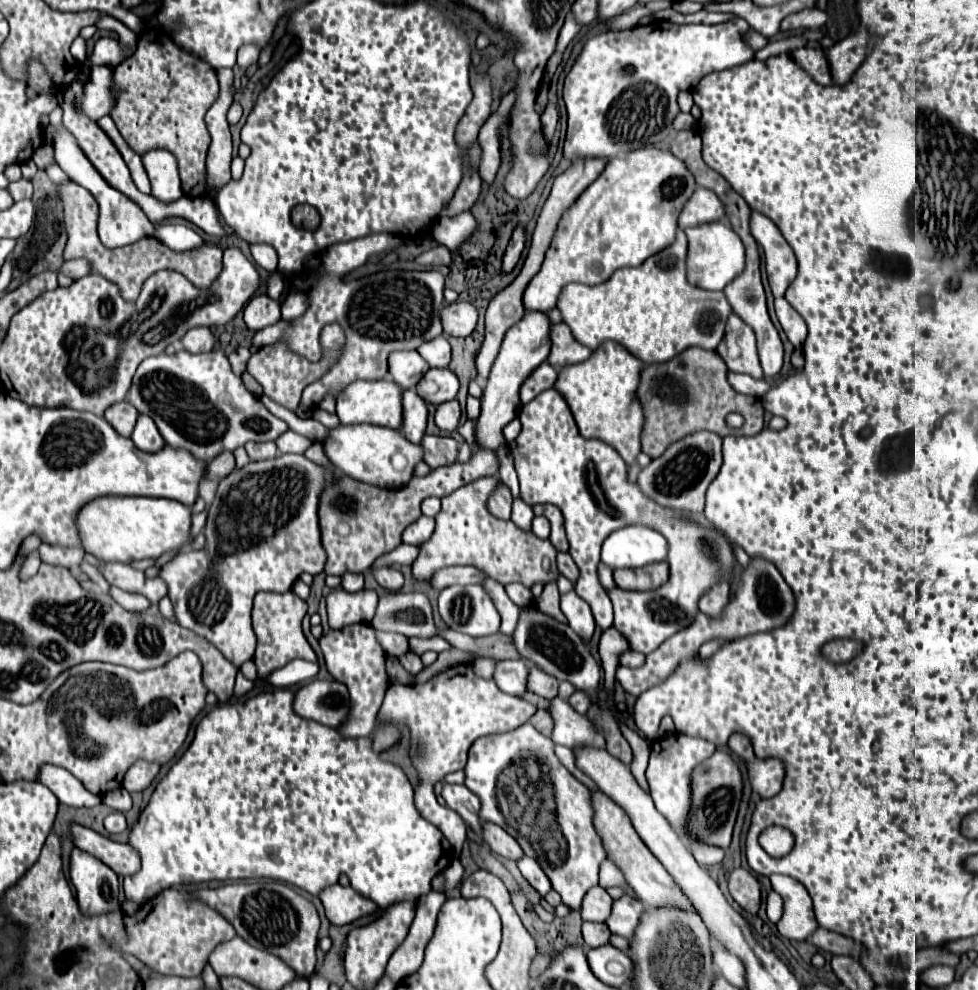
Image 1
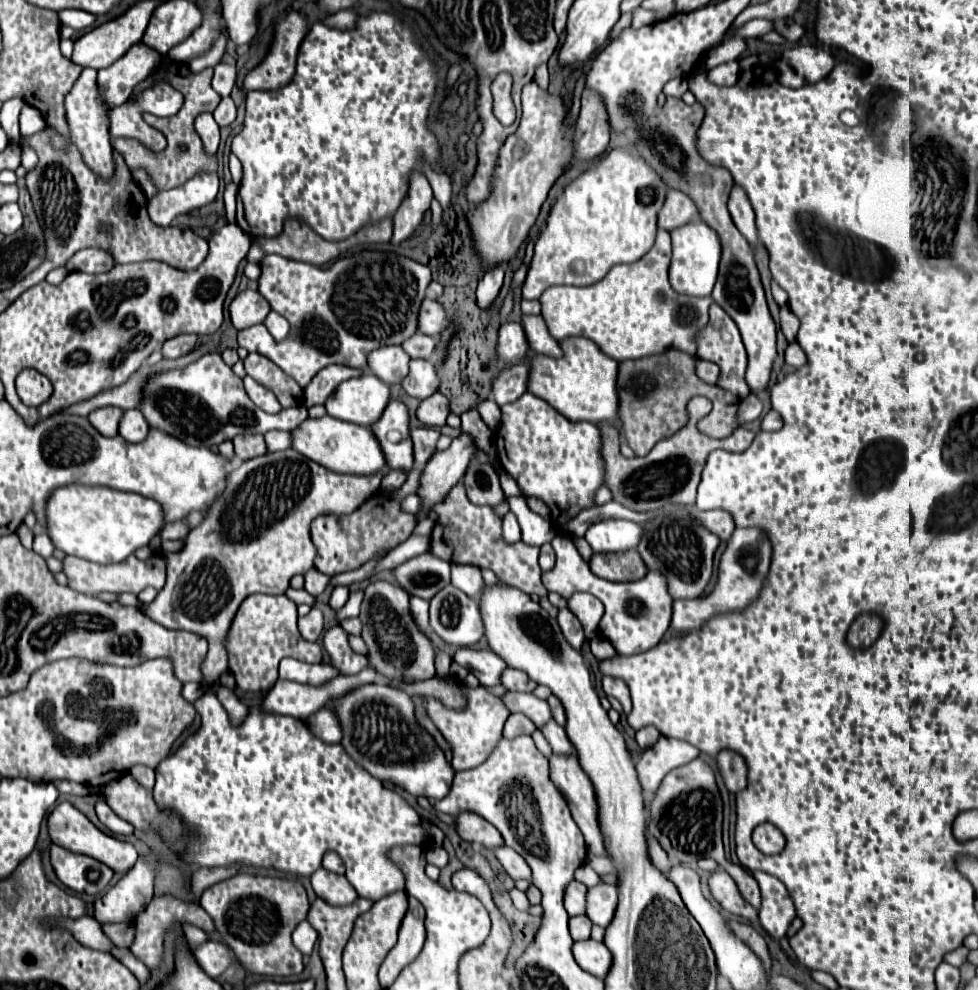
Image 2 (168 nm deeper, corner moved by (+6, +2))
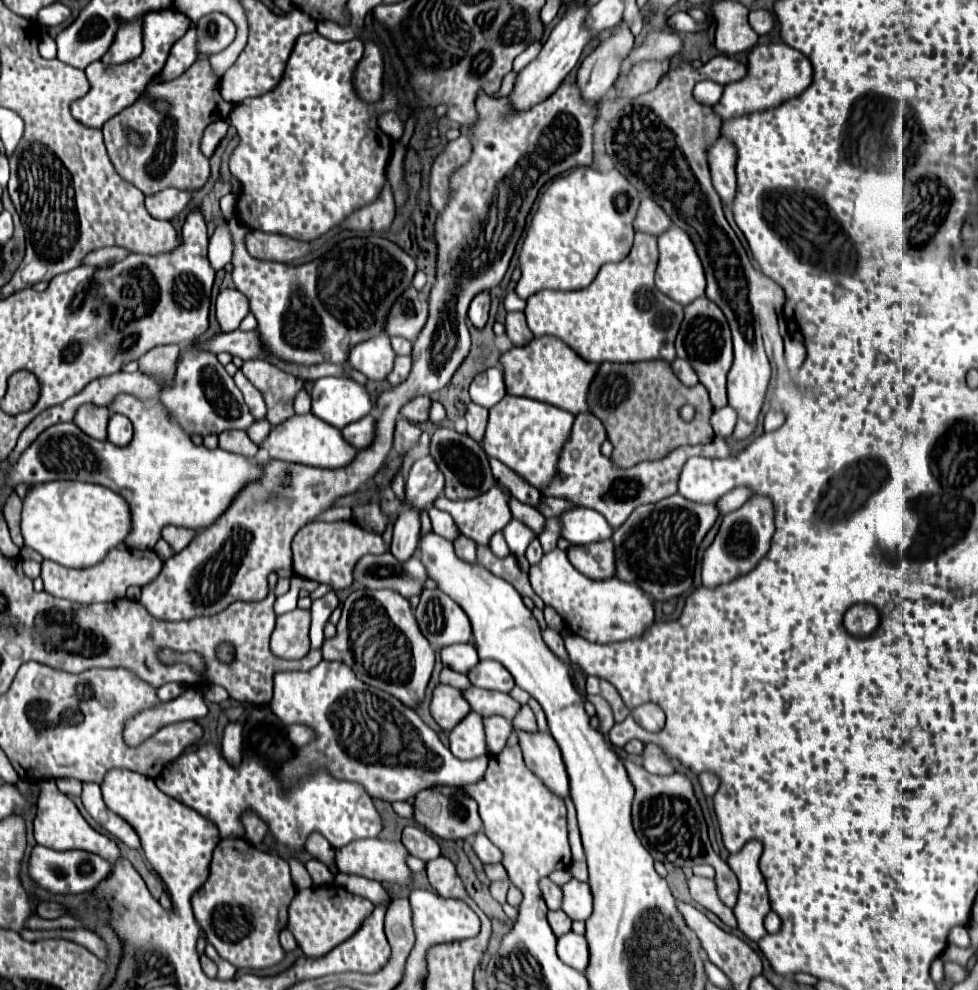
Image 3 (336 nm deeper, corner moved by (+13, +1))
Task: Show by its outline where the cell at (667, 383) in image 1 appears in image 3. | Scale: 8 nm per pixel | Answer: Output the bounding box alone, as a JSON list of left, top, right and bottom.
[589,362,713,468]

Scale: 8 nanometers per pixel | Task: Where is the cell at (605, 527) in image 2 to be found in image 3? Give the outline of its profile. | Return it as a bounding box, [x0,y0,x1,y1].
[561,506,613,544]

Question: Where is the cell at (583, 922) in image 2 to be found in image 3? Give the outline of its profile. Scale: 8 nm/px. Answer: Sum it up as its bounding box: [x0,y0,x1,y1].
[549,910,571,936]

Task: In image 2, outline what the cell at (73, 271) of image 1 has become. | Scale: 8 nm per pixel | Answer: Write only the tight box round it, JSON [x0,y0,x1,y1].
[66,247,116,273]

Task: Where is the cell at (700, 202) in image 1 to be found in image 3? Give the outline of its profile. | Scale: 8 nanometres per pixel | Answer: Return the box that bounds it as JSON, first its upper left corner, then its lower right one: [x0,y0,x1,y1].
[633,198,673,236]

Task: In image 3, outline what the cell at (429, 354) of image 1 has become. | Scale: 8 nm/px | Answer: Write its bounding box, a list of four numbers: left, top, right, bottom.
[391,336,413,354]

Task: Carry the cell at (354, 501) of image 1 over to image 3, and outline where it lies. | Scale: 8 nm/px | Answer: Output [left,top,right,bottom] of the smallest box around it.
[293,520,389,590]

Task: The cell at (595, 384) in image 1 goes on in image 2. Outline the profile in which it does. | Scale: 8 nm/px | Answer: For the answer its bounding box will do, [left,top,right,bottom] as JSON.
[528,337,618,427]

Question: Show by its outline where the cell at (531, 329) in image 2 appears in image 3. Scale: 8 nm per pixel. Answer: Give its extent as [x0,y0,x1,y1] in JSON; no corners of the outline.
[505,312,533,346]

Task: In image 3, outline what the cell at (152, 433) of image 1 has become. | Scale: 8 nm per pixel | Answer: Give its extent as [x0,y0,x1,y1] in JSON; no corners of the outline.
[107,414,133,446]

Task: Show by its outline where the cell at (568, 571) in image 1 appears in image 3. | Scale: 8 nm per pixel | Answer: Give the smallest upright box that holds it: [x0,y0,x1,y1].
[527,538,543,566]

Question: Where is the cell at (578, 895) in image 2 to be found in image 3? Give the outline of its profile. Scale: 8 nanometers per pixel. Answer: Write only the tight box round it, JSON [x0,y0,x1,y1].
[541,878,561,910]

